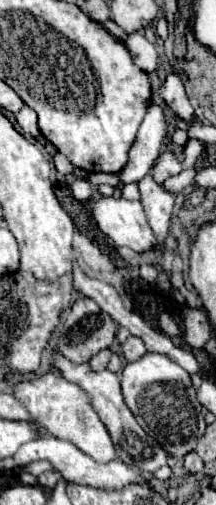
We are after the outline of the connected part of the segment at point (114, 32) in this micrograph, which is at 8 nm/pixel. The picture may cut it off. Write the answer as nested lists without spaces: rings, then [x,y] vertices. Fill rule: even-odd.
[[[105,20],[105,22],[101,22],[101,26],[103,26],[113,38],[117,38],[119,42],[125,42],[125,40],[127,40],[127,32],[125,32],[123,28],[119,28],[113,20]]]

